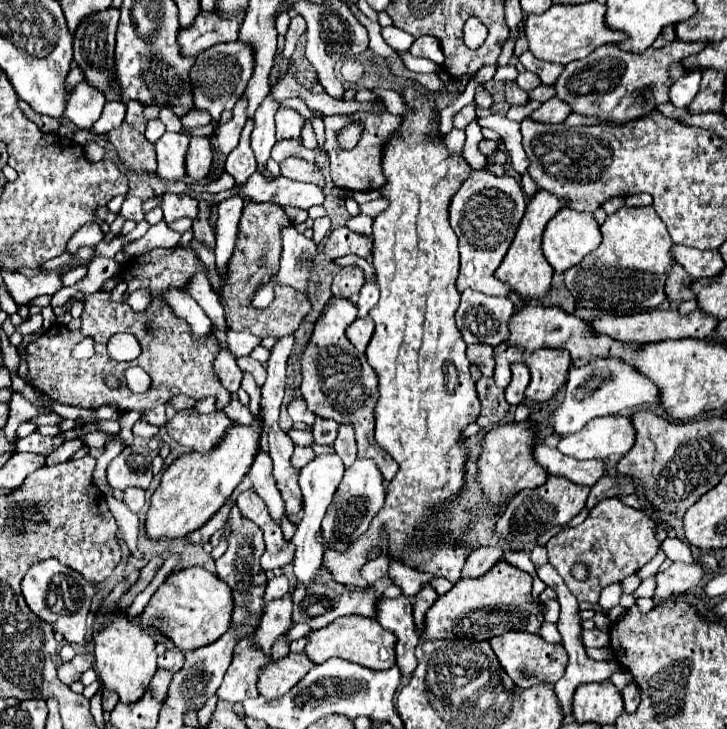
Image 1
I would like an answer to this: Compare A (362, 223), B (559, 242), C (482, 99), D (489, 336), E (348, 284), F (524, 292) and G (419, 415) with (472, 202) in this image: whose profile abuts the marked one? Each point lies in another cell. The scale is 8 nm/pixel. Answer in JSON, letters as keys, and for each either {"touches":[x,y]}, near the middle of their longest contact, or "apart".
{"A":"apart","B":"apart","C":"apart","D":{"touches":[483,292]},"E":"apart","F":{"touches":[508,249]},"G":{"touches":[456,233]}}

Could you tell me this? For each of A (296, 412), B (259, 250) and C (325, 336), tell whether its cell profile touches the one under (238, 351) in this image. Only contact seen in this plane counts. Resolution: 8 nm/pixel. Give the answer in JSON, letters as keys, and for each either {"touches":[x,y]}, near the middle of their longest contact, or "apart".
{"A":"apart","B":{"touches":[245,332]},"C":"apart"}

